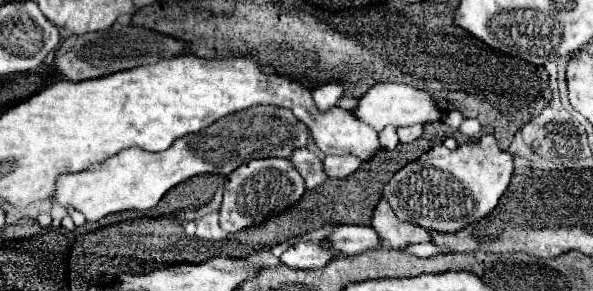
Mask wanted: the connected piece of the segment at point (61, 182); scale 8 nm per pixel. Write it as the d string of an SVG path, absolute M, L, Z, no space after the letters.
M256 105L230 113L204 131L194 135L184 135L172 143L170 149L162 153L148 153L140 147L130 147L118 155L108 157L102 163L82 171L66 173L56 179L56 191L52 201L62 207L72 207L80 211L88 221L98 221L110 213L126 209L152 209L162 199L166 191L178 183L204 173L228 175L242 163L258 157L290 157L294 149L306 147L308 131L302 121L294 117L290 109L274 105Z

